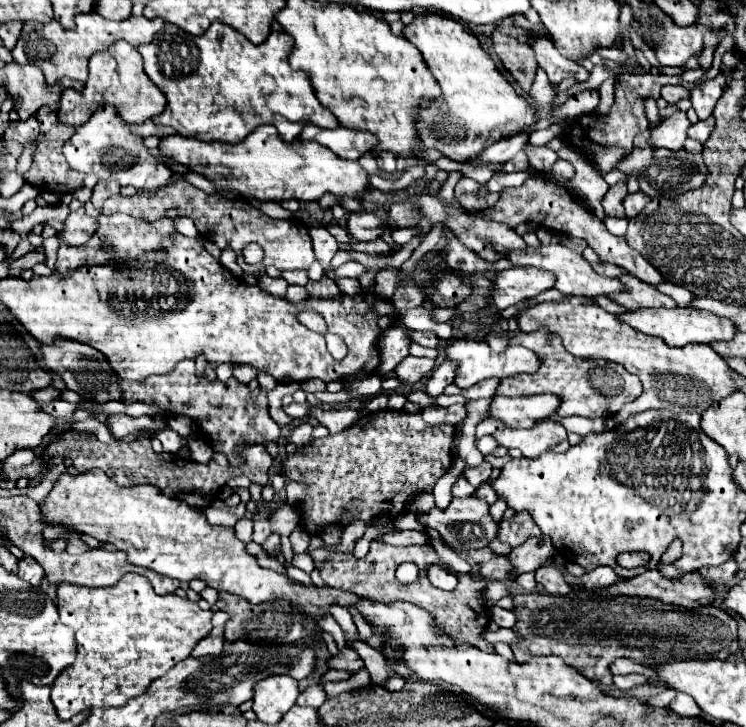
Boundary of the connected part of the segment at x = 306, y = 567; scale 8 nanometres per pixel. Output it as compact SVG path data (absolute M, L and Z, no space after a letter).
M297 554L292 559L293 565L310 574L314 568L313 559L309 554Z

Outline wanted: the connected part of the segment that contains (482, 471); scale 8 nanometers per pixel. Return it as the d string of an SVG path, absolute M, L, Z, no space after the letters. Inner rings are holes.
M483 462L479 466L465 466L465 470L463 470L463 478L469 484L473 484L475 488L479 488L489 476L491 476L491 464L489 462Z

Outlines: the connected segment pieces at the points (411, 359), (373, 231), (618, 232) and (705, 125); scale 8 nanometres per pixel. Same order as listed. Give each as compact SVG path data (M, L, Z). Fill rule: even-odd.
M405 356L397 368L395 374L399 380L405 380L409 384L417 384L423 376L427 376L433 370L435 362L429 358L415 358L415 356Z
M351 212L347 218L347 230L355 240L375 240L381 236L385 226L387 220L375 216L373 212Z
M605 218L605 226L615 234L615 236L625 236L625 230L629 226L627 218Z
M707 118L707 120L699 120L697 124L693 124L693 126L687 130L687 136L703 144L703 142L709 138L709 134L711 134L713 126L715 126L715 120L713 120L713 118Z

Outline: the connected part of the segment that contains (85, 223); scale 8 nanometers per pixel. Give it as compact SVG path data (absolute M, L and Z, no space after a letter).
M83 208L77 212L71 212L67 220L63 222L63 230L55 234L59 244L69 244L69 246L81 246L89 240L89 236L97 230L95 218L87 216Z

